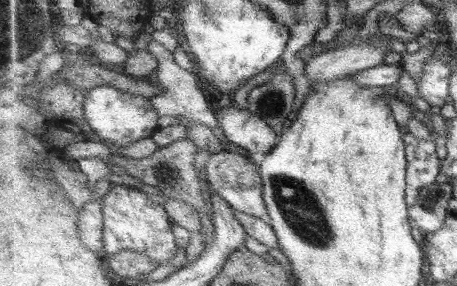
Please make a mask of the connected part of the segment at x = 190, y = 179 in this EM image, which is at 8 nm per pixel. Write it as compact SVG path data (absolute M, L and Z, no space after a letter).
M186 133L182 140L176 140L165 147L160 147L158 152L155 152L147 159L120 157L120 155L112 154L109 163L106 164L122 166L127 174L137 177L145 184L158 188L167 198L184 201L196 207L200 211L200 215L202 215L203 228L201 230L204 231L205 245L208 245L214 239L216 228L214 226L213 213L208 213L208 208L204 203L204 198L202 198L198 170L194 166L196 152L198 152L196 142L190 138L190 134Z

